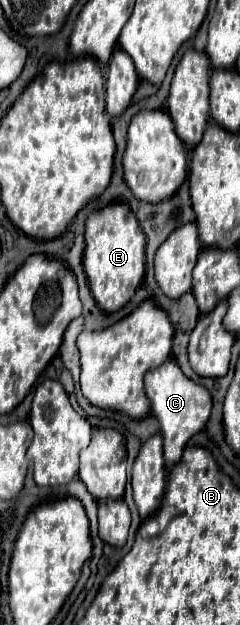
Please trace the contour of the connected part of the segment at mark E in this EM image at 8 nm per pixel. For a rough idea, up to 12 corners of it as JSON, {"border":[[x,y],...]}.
{"border":[[128,204],[86,220],[84,270],[104,312],[144,278],[144,232]]}

